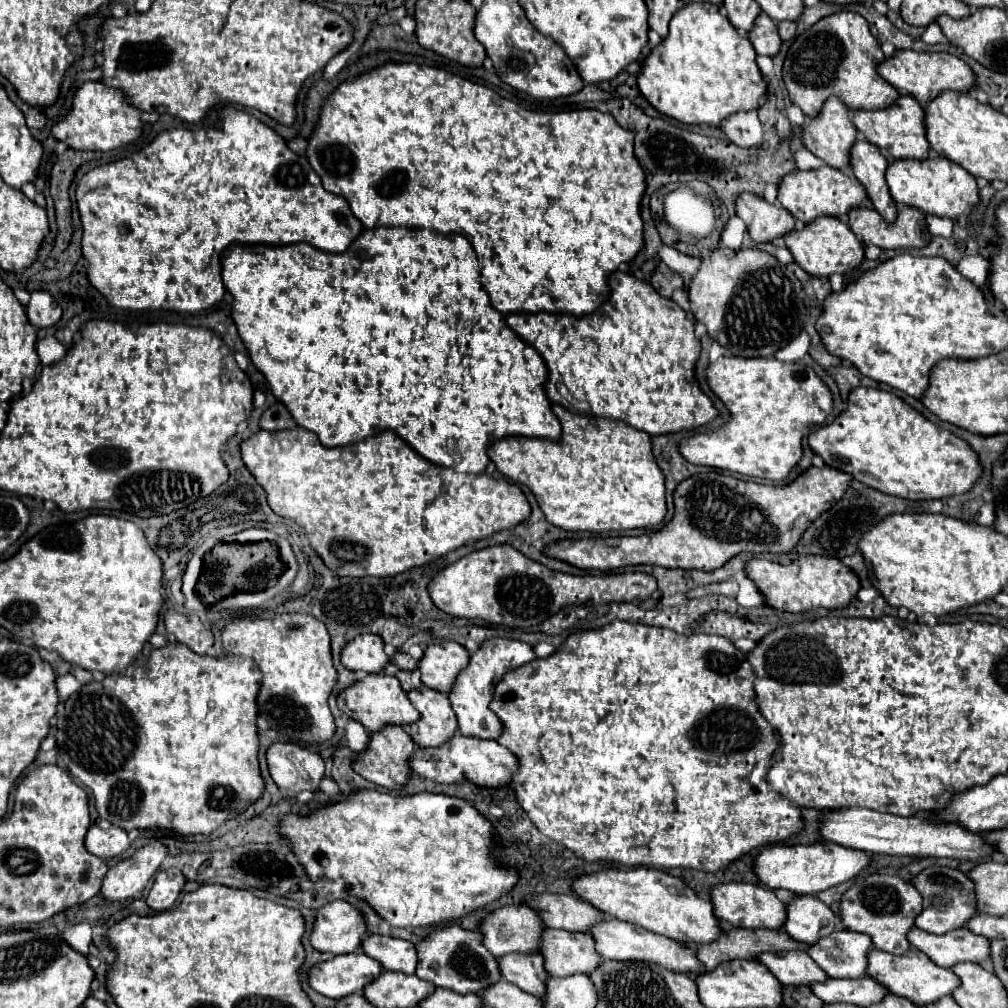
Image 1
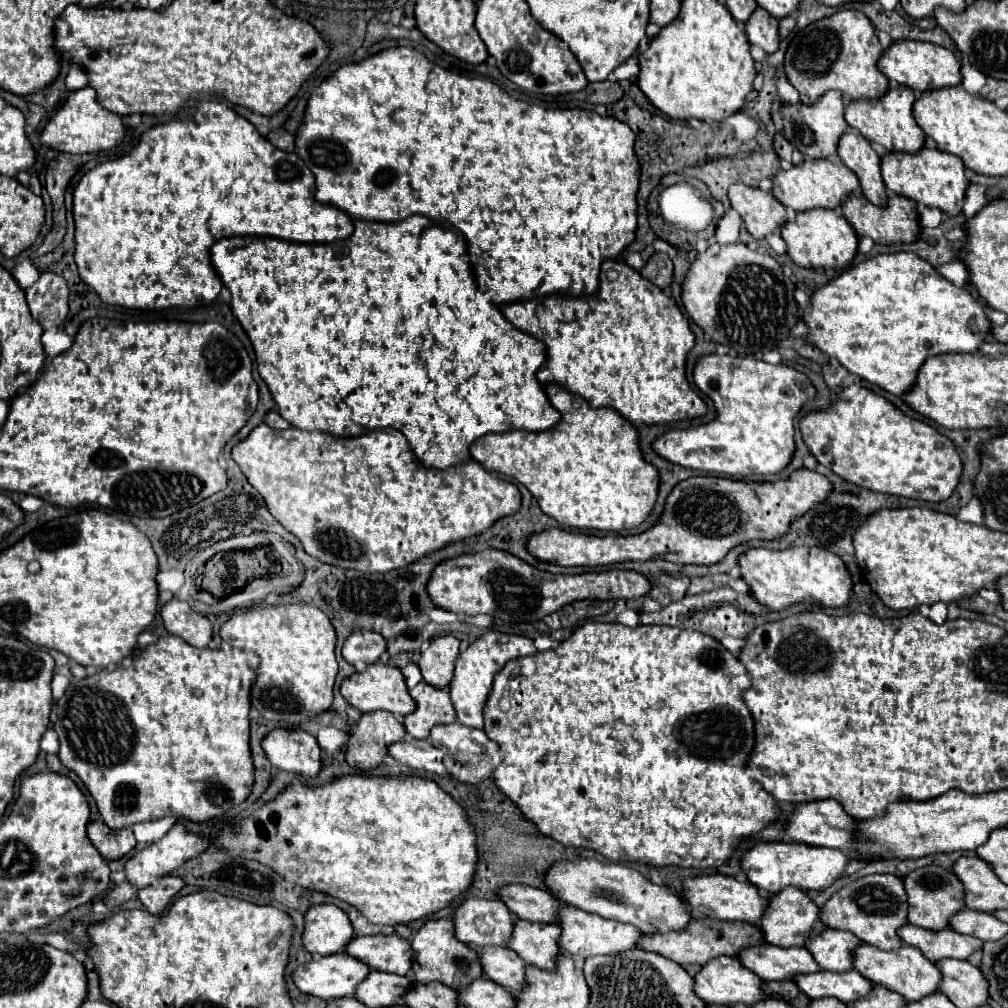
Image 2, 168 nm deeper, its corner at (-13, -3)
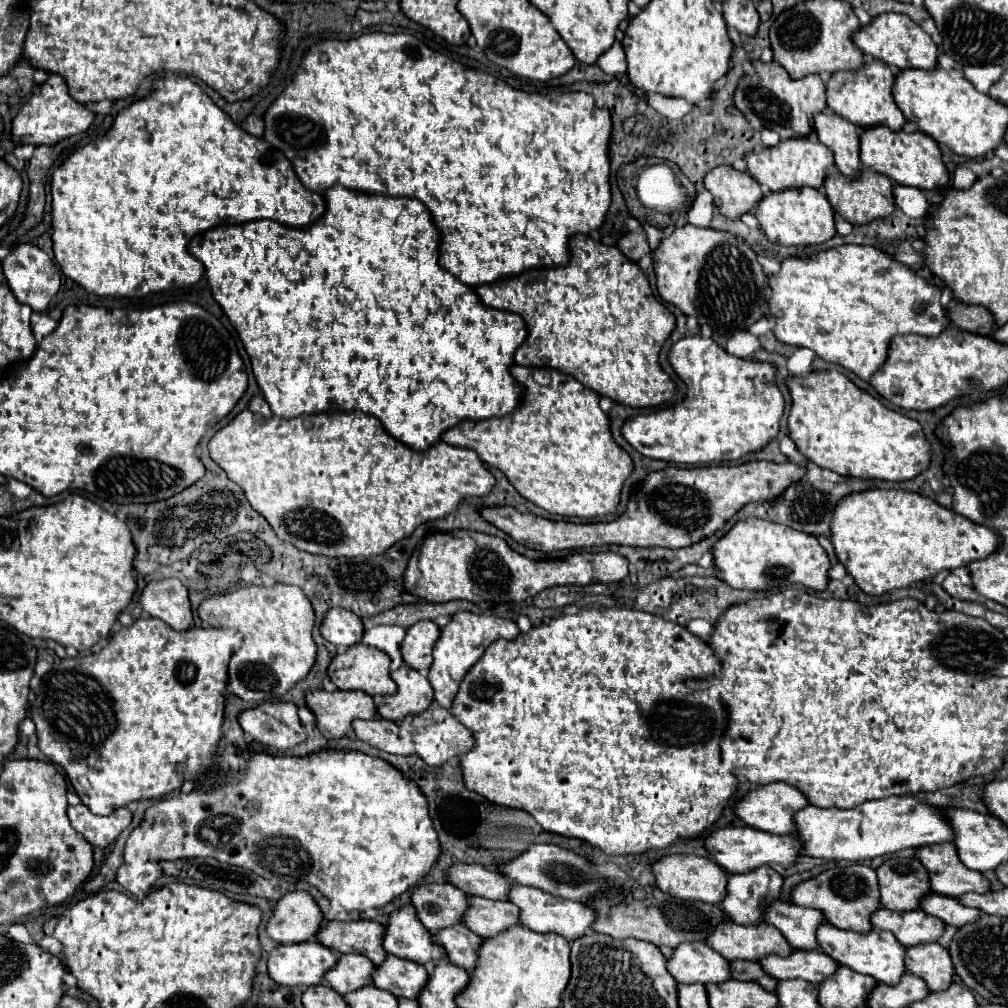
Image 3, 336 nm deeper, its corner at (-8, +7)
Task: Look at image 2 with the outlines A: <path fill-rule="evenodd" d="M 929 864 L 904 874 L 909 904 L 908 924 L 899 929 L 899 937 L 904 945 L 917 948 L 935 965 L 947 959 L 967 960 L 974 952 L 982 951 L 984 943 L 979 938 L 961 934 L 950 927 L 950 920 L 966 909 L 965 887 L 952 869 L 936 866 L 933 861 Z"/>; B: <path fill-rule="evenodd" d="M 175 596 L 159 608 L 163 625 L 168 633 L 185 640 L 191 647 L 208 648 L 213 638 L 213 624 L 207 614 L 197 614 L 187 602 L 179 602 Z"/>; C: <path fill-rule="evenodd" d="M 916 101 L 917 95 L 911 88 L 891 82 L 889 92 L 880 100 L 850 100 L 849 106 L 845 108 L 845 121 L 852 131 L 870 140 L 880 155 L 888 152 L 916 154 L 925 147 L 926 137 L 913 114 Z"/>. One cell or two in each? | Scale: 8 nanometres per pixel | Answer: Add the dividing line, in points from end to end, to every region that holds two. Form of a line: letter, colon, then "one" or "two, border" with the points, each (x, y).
A: two, border (908, 923), (910, 922), (913, 925), (933, 930), (949, 927)
B: one
C: one

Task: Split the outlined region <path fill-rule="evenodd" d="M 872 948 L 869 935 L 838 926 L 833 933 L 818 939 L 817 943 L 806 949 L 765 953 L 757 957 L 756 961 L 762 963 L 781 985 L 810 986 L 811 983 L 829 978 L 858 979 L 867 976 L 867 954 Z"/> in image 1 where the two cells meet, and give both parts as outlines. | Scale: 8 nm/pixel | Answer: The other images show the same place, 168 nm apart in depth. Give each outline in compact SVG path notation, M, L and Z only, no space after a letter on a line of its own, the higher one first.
M838 926L806 950L829 978L858 979L867 976L867 954L872 948L869 935Z
M806 949L765 953L756 961L762 963L781 985L810 986L811 983L829 979Z

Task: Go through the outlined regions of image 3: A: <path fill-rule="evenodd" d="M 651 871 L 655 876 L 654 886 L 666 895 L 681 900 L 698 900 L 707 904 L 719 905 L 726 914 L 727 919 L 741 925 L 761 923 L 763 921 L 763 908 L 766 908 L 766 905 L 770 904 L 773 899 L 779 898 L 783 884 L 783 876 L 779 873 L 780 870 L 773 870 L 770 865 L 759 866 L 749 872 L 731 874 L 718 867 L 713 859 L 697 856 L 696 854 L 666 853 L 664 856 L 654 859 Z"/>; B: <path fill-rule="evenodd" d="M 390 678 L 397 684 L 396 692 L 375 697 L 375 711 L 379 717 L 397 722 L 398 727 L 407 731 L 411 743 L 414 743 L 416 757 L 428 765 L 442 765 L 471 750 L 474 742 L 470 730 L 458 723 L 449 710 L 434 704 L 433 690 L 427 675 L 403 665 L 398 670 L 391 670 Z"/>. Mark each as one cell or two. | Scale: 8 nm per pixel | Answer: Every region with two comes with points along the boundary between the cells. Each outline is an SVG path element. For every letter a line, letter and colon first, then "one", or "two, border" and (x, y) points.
A: two, border (727, 873), (725, 894), (719, 905)
B: two, border (433, 704), (431, 703), (417, 713), (405, 715), (397, 723)

